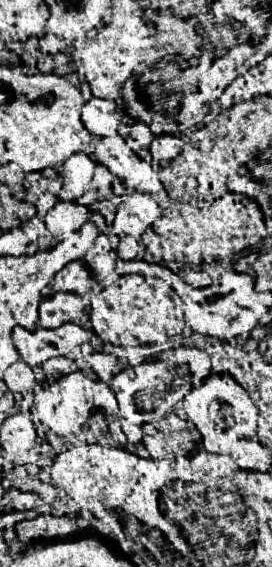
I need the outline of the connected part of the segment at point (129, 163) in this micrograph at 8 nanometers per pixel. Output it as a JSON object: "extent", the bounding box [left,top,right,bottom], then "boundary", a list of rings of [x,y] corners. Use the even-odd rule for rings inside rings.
{"extent":[95,135,161,195],"boundary":[[[119,135],[99,139],[95,143],[95,155],[97,161],[103,163],[125,187],[151,195],[157,195],[161,191],[157,171],[151,167],[151,163],[137,157]]]}

